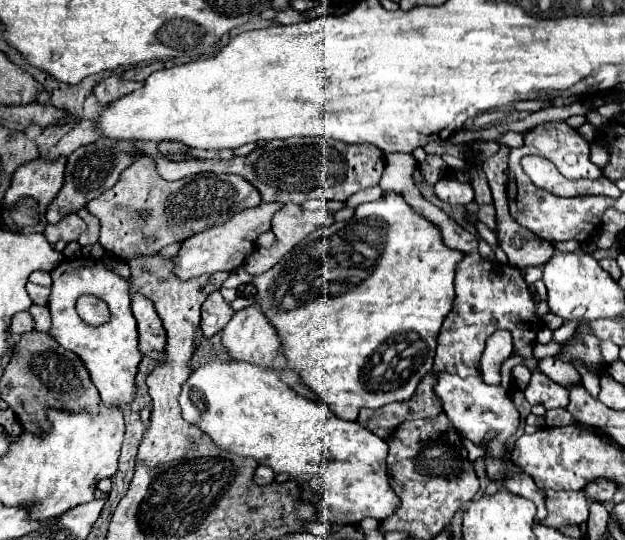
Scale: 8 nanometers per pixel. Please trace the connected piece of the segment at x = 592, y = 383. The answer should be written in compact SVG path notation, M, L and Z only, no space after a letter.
M579 368L579 374L583 378L585 388L589 388L589 392L591 392L593 398L597 398L597 394L599 394L599 378L593 378L591 372L585 372L585 368Z

